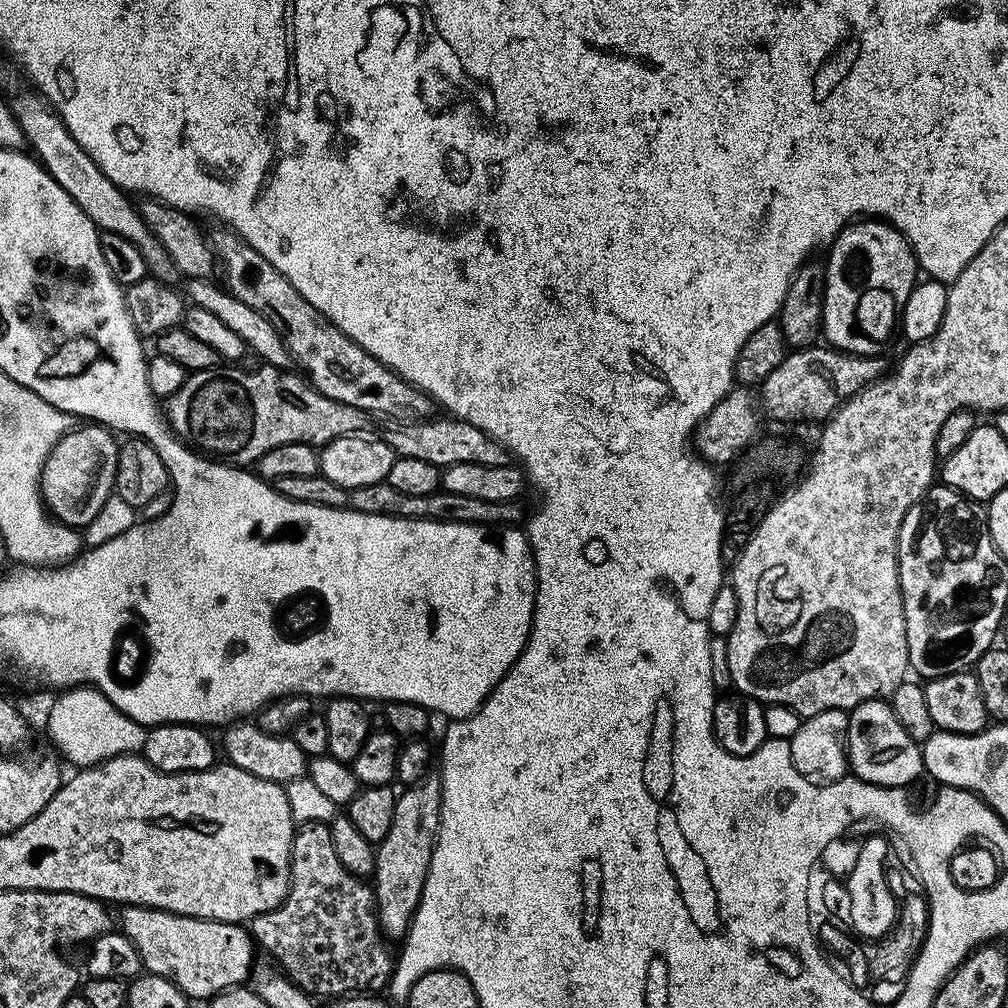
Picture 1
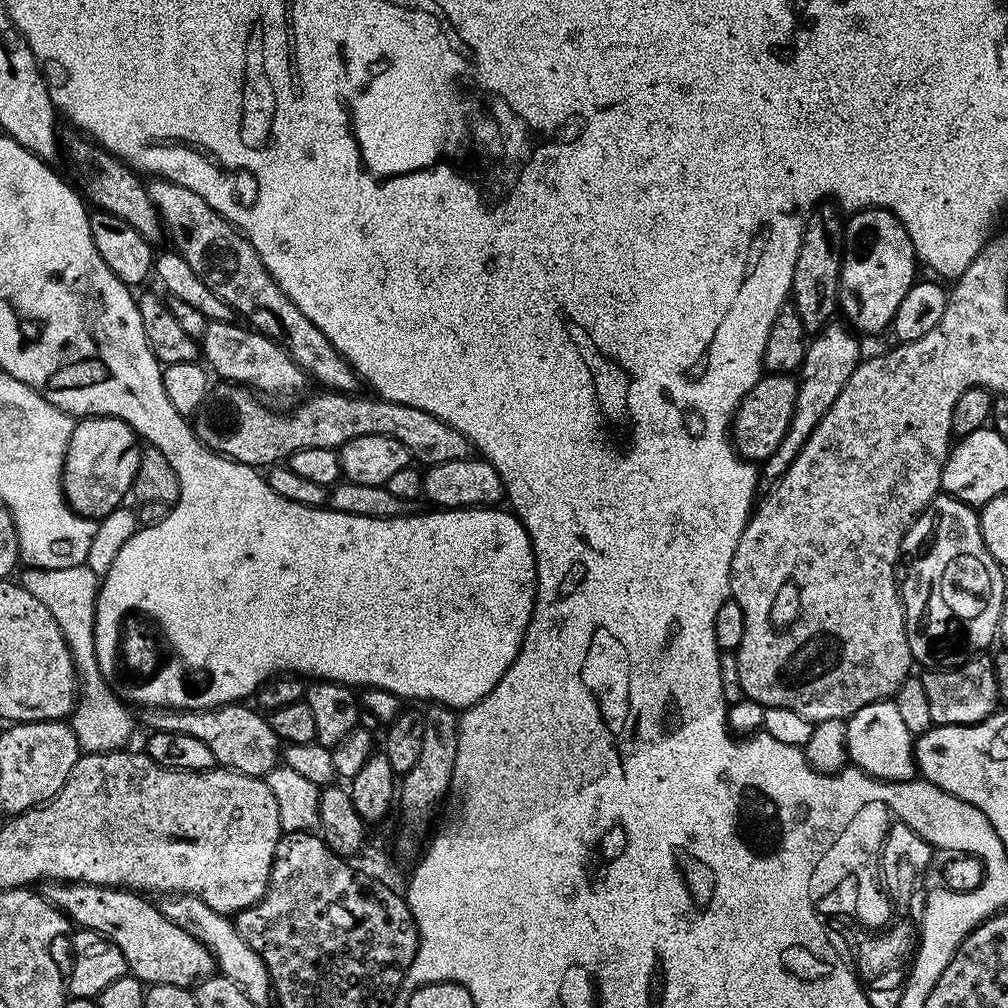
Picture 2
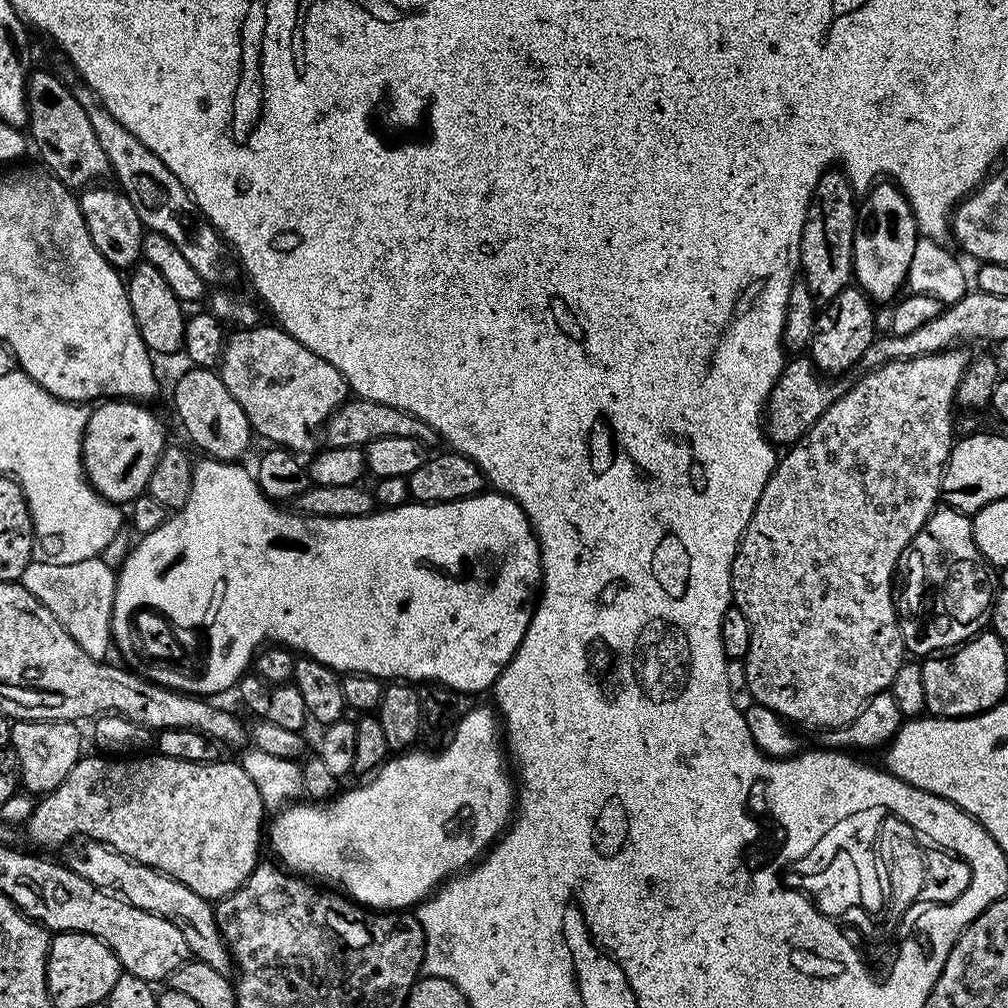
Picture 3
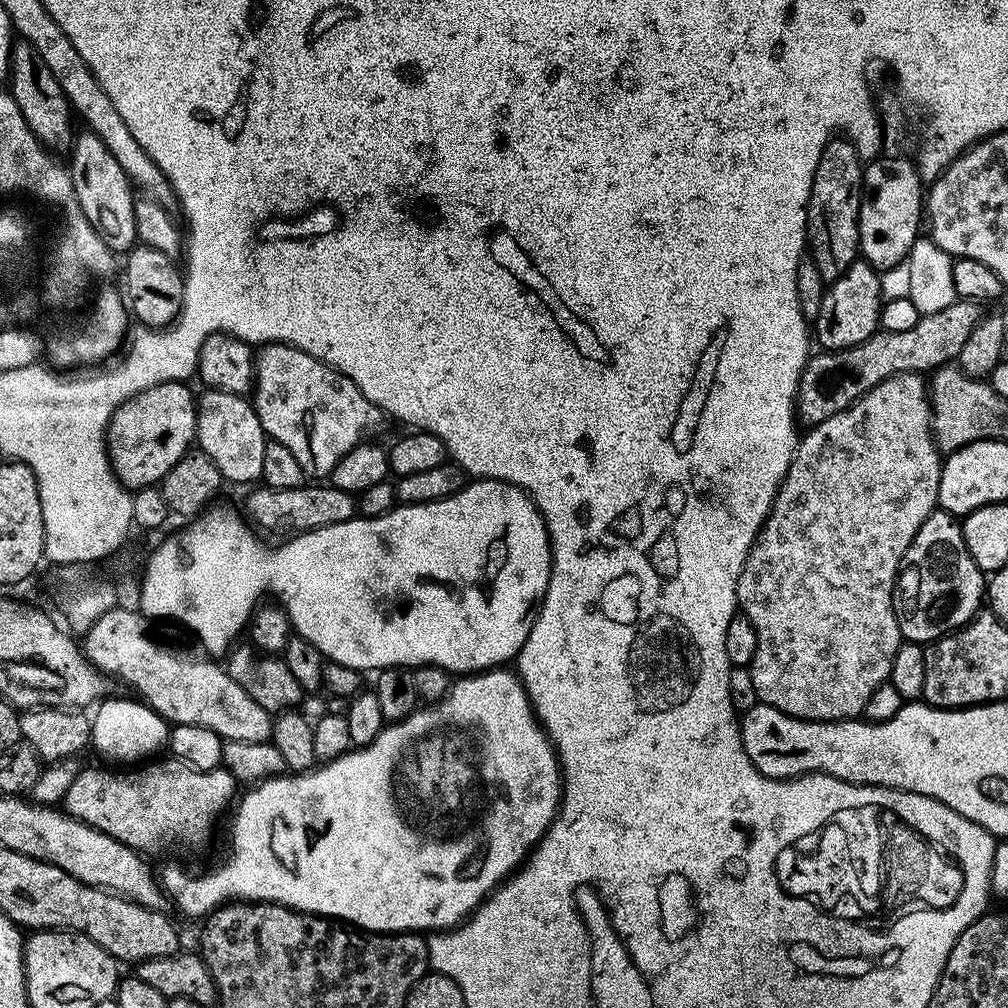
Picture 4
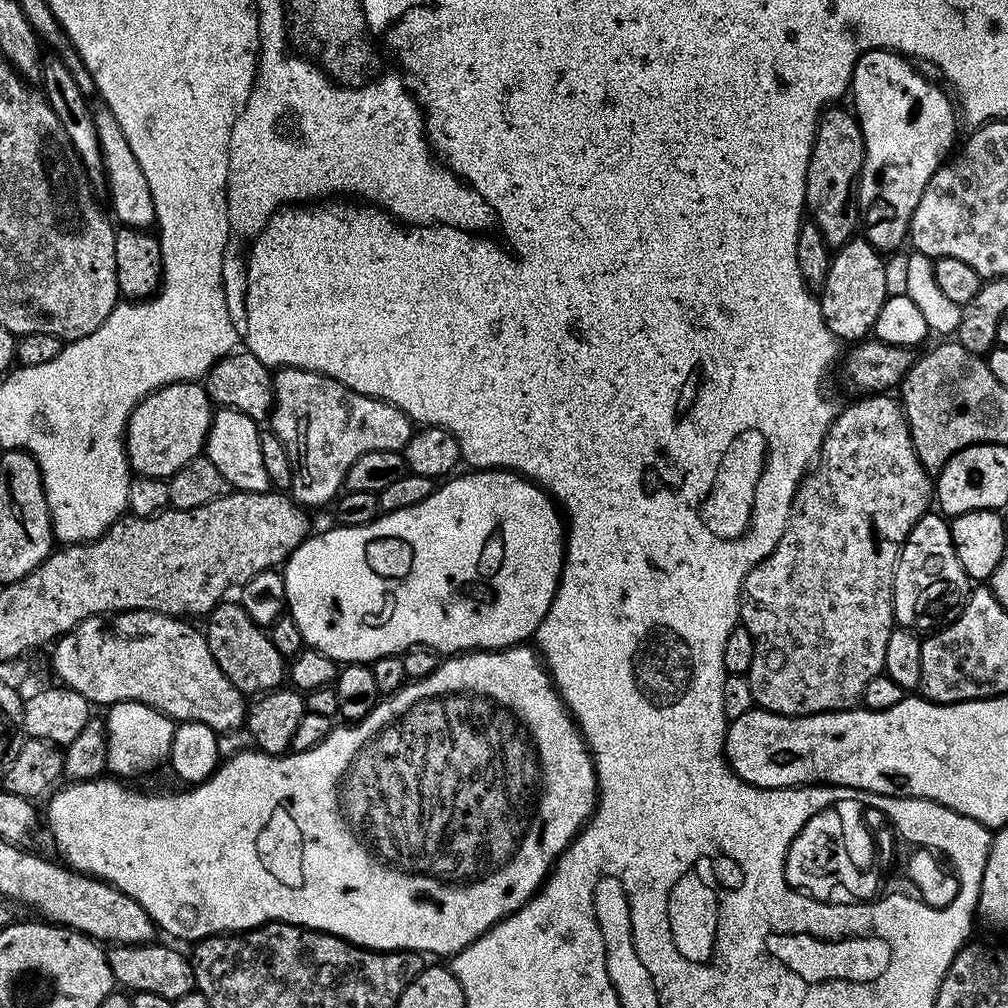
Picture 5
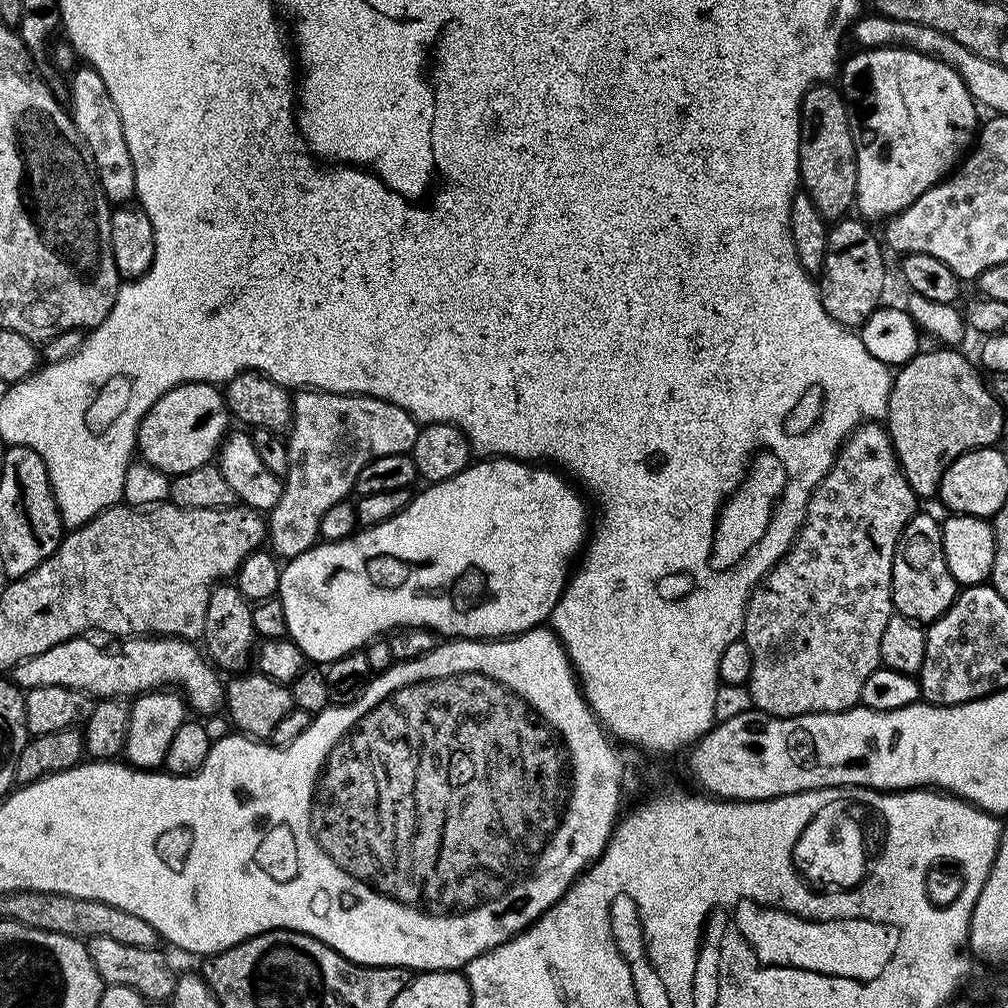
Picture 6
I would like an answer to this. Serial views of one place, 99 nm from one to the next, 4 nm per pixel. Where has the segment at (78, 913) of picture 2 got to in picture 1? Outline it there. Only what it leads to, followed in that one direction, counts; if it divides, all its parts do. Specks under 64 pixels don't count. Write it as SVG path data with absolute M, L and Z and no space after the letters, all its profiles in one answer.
M124 906L119 909L119 912L119 931L128 936L138 950L143 971L153 972L162 978L170 978L174 986L178 986L188 995L189 1001L207 1002L222 990L243 985L253 971L252 955L258 952L258 948L249 929L243 923L227 924L221 920L199 920L196 916L179 916L173 912L139 906Z

